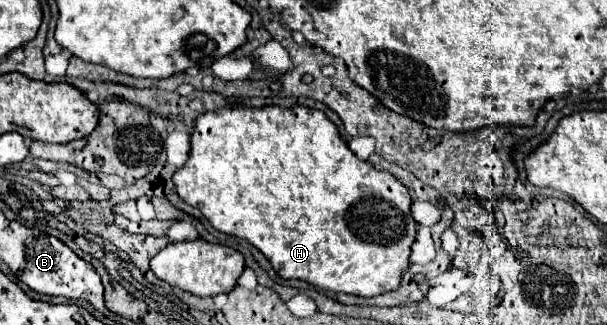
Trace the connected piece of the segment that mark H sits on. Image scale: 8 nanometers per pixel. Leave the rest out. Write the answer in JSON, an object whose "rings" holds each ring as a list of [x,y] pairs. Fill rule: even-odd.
{"rings":[[[263,106],[263,108],[241,108],[241,110],[239,108],[219,108],[219,110],[213,110],[213,112],[203,112],[195,120],[195,128],[193,128],[193,134],[191,134],[189,158],[173,174],[173,184],[175,184],[175,192],[181,196],[181,200],[199,208],[201,214],[209,220],[209,224],[215,230],[219,230],[223,234],[243,238],[249,244],[253,244],[257,250],[261,250],[263,256],[271,262],[273,270],[281,278],[297,278],[297,280],[305,280],[313,286],[319,286],[323,290],[345,292],[345,294],[369,298],[369,296],[377,296],[377,294],[395,290],[401,282],[403,270],[409,266],[411,244],[415,240],[415,220],[409,214],[409,204],[411,204],[409,190],[395,176],[373,168],[365,160],[359,160],[349,150],[349,146],[341,140],[335,124],[321,110],[305,108],[305,106],[293,106],[293,108]]]}

